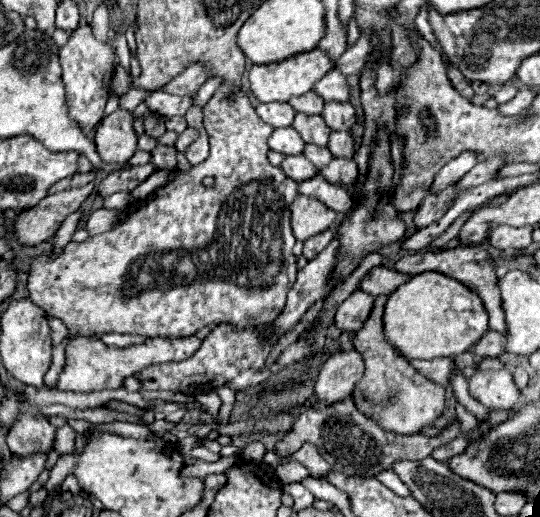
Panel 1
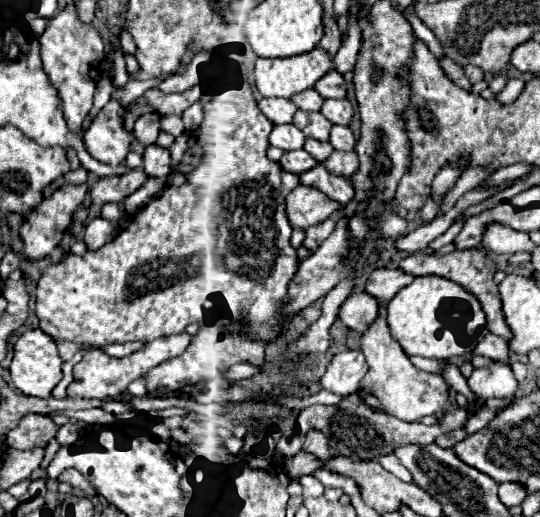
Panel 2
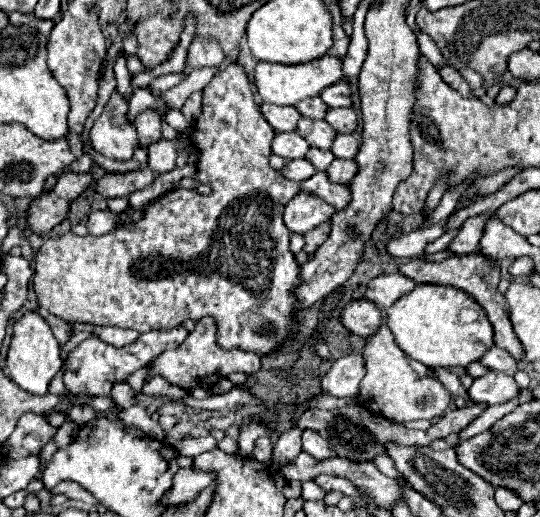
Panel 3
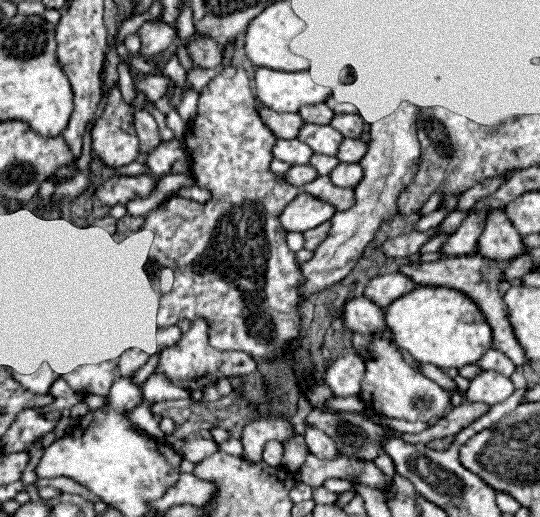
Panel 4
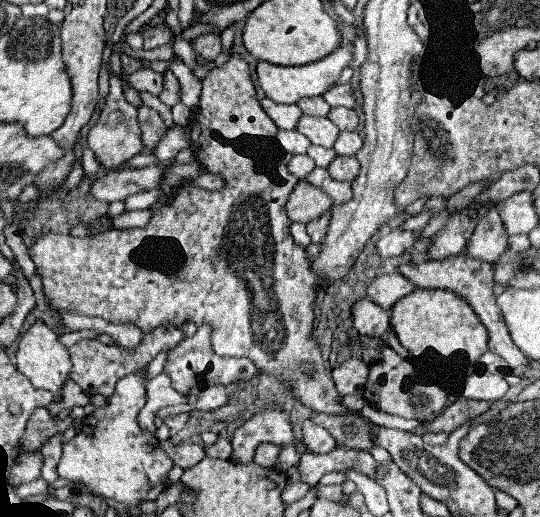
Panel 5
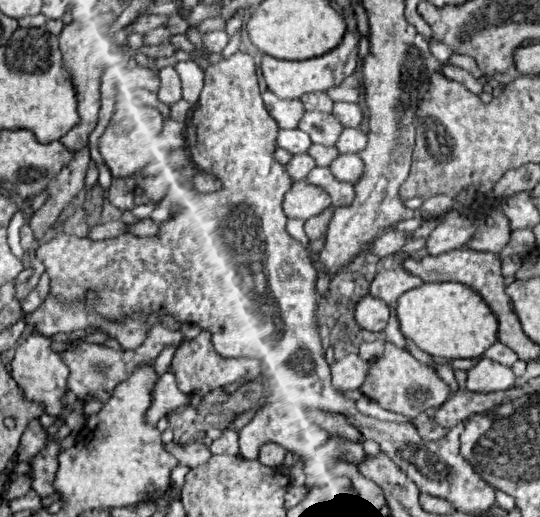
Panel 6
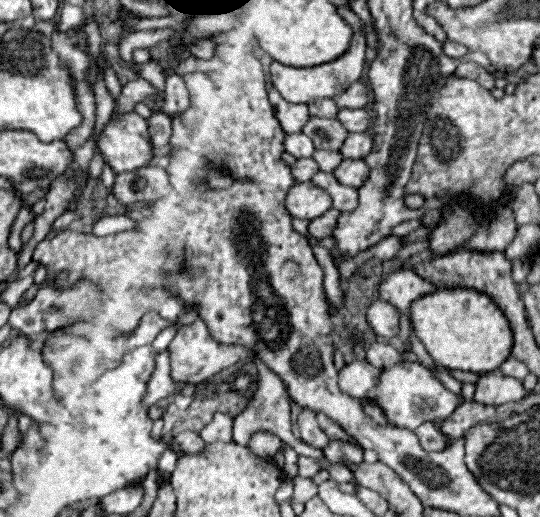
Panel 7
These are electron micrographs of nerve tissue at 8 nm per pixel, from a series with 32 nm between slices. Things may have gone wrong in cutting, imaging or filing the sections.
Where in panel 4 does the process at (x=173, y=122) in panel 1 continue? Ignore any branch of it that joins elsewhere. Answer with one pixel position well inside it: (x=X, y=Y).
(x=178, y=127)

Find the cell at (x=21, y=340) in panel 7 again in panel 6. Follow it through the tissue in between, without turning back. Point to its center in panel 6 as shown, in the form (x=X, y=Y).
(x=42, y=376)

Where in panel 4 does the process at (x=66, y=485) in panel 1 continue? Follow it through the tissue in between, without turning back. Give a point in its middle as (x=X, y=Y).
(x=66, y=485)

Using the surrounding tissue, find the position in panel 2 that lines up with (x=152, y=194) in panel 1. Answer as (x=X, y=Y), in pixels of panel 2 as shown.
(x=141, y=205)

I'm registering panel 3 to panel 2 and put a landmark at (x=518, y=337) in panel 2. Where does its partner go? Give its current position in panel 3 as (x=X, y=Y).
(x=523, y=348)

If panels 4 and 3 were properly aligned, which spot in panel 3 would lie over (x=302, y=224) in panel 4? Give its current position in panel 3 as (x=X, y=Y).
(x=304, y=222)

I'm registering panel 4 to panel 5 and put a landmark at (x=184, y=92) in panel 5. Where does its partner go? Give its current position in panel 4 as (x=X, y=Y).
(x=183, y=100)

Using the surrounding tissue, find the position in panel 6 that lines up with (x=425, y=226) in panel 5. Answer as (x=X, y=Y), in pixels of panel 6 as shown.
(x=428, y=222)

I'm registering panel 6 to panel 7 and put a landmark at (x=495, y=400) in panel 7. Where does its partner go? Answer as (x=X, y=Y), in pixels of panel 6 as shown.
(x=487, y=386)

